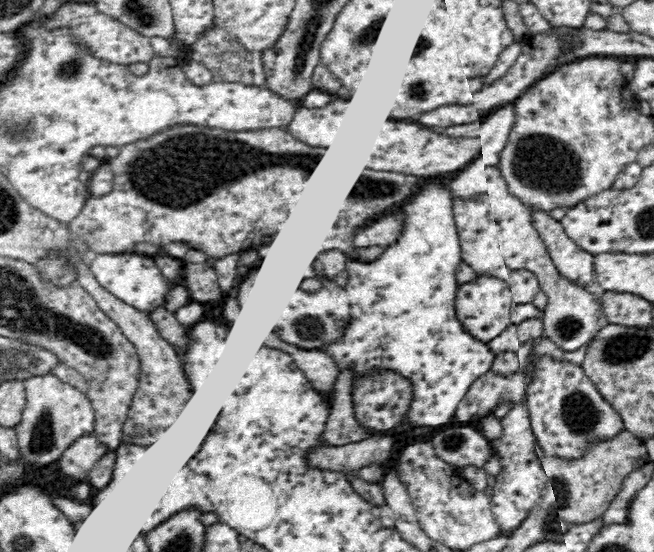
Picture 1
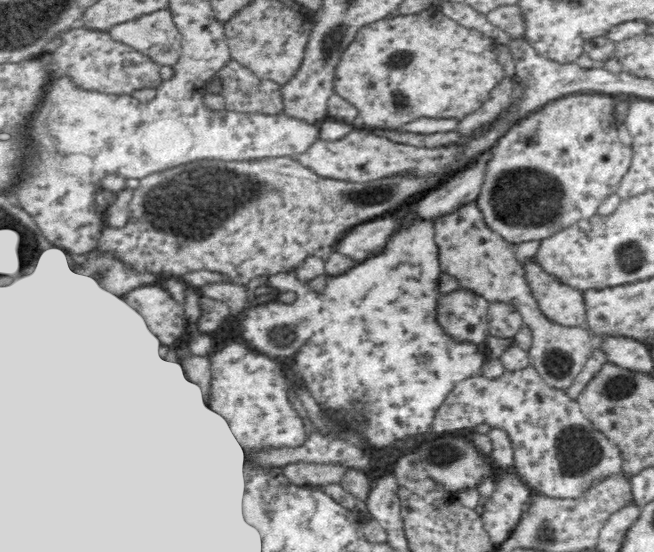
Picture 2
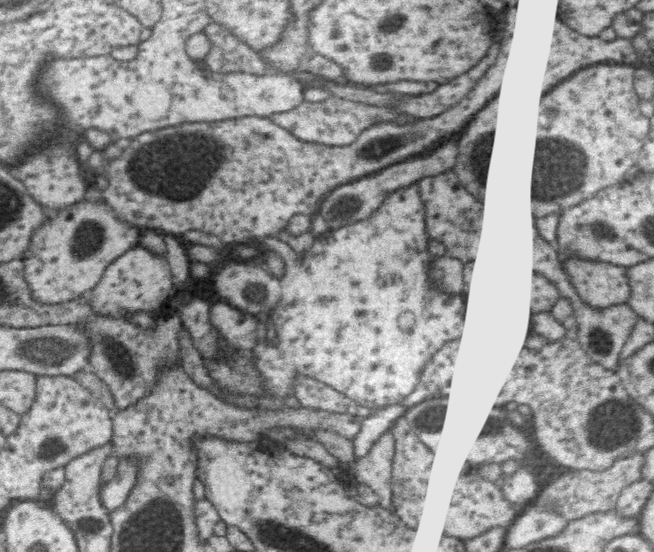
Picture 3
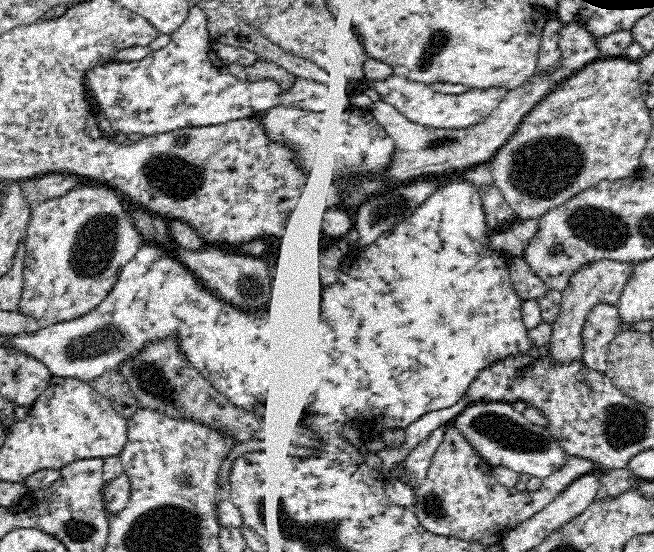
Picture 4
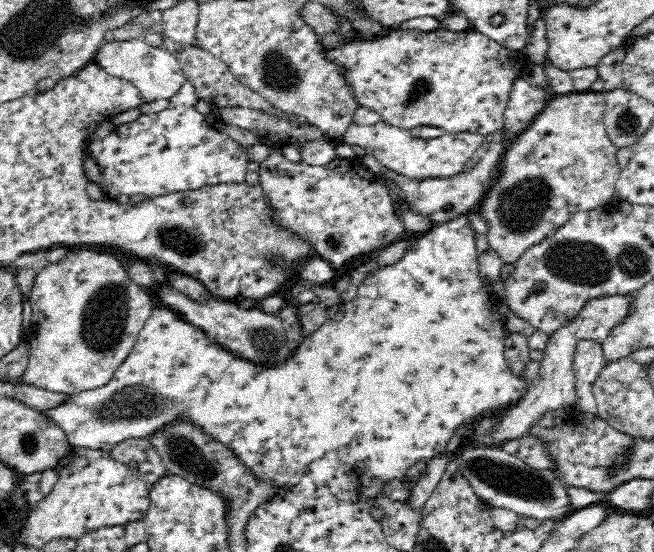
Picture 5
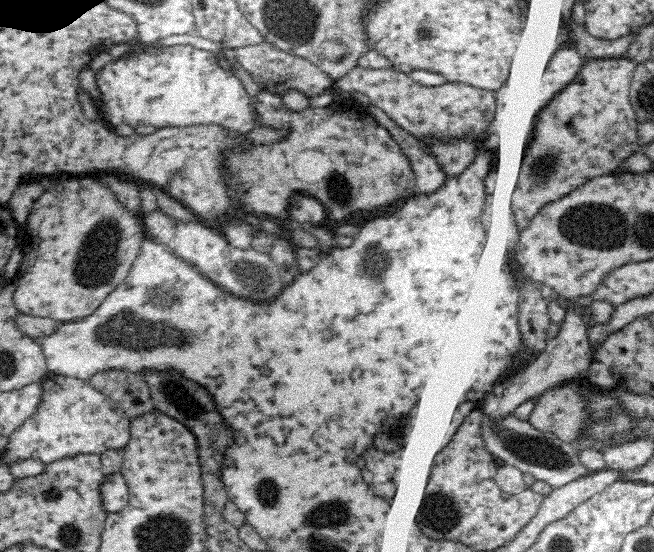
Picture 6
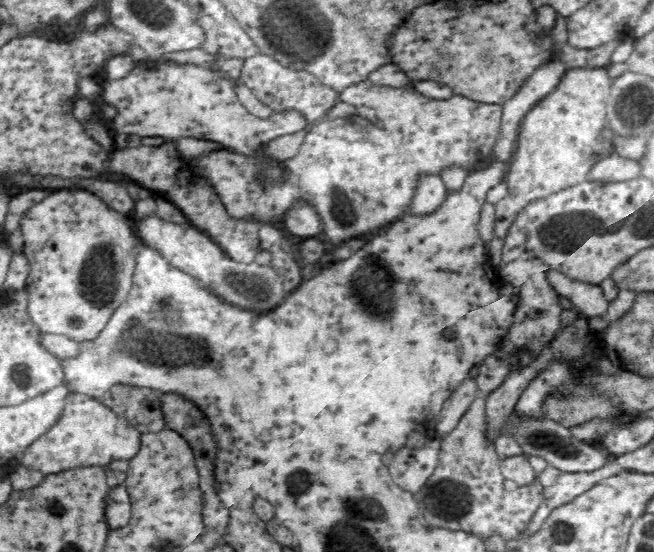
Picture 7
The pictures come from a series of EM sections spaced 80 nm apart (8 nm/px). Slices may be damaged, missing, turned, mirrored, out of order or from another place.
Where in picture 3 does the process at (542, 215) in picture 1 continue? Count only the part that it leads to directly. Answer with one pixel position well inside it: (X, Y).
(598, 283)

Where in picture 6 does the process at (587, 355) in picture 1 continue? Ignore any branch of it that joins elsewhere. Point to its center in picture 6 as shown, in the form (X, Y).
(636, 356)

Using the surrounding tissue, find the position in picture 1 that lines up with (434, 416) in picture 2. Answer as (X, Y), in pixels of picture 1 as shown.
(457, 406)

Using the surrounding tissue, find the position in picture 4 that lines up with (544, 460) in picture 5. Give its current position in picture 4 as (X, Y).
(557, 422)

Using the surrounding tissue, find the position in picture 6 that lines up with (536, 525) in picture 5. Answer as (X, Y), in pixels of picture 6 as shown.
(537, 487)

